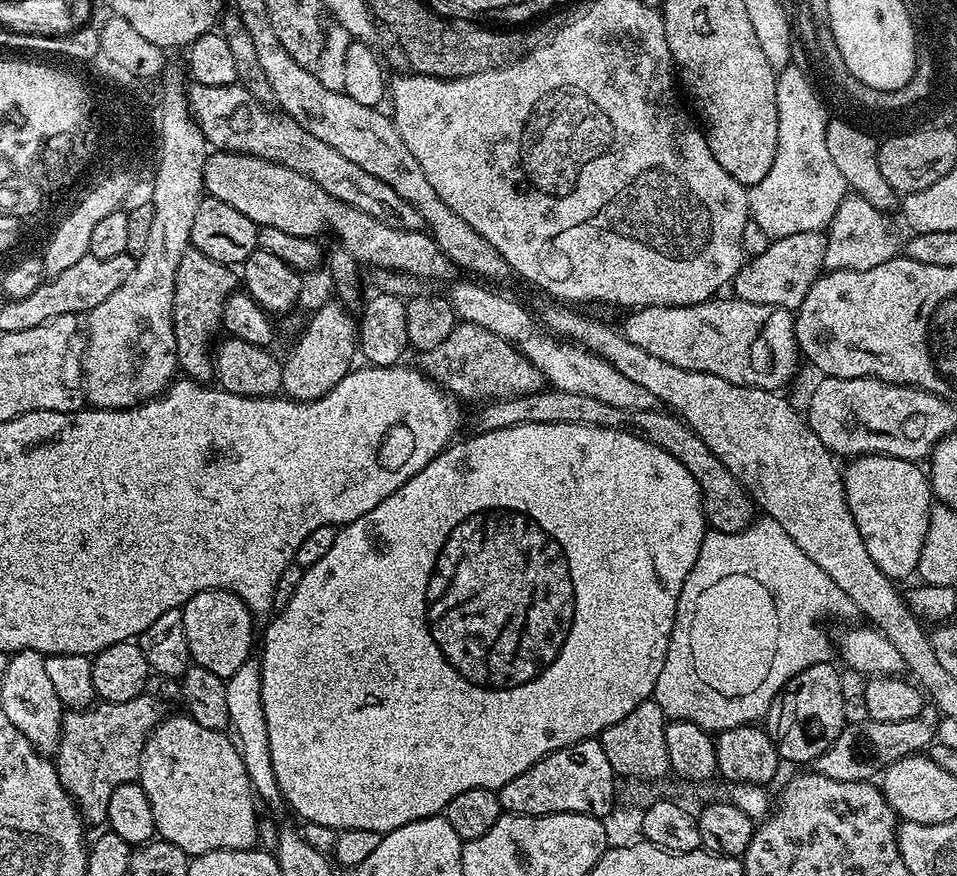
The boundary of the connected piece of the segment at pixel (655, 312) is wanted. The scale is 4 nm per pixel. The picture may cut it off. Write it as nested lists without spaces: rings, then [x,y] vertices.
[[[713,298],[706,301],[705,304],[687,304],[681,308],[659,308],[658,306],[650,306],[649,308],[638,308],[627,313],[628,316],[622,325],[624,337],[630,342],[634,342],[634,346],[638,346],[642,350],[646,350],[646,354],[654,354],[654,358],[662,358],[666,362],[670,362],[679,368],[689,368],[692,372],[709,372],[718,378],[722,378],[731,384],[741,384],[747,388],[766,388],[769,390],[783,389],[783,384],[788,384],[796,376],[796,367],[802,364],[802,353],[800,344],[796,340],[796,317],[789,309],[772,308],[768,304],[755,304],[754,302],[746,302],[745,300],[737,300],[729,298],[729,300],[720,300],[721,298]]]

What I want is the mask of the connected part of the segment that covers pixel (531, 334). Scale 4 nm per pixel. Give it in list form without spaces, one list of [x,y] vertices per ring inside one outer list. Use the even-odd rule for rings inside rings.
[[[456,284],[452,288],[450,299],[457,317],[463,323],[482,326],[513,344],[539,369],[551,387],[566,390],[570,394],[586,394],[589,398],[598,398],[598,402],[606,402],[606,406],[614,406],[627,412],[650,412],[657,407],[656,396],[650,394],[646,386],[630,382],[630,378],[626,378],[626,374],[621,371],[614,370],[610,362],[592,355],[575,343],[561,342],[555,335],[545,334],[533,313],[531,316],[522,305],[515,304],[508,297],[498,296],[478,284]]]

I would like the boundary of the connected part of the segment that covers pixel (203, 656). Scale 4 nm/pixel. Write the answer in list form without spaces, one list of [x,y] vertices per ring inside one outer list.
[[[221,588],[202,590],[184,603],[182,626],[186,626],[186,642],[191,663],[197,668],[210,670],[218,678],[227,681],[253,655],[252,652],[252,611],[234,592]]]

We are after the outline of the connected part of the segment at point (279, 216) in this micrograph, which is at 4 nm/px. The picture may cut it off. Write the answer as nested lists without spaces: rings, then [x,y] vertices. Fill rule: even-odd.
[[[213,151],[204,164],[204,192],[226,202],[226,206],[234,206],[234,210],[242,210],[257,226],[310,237],[317,235],[316,228],[329,228],[360,266],[369,264],[380,272],[401,272],[421,282],[444,280],[454,271],[452,260],[442,254],[427,231],[383,224],[370,214],[335,200],[310,178],[257,156]]]

